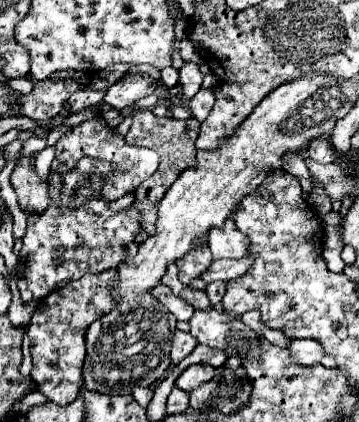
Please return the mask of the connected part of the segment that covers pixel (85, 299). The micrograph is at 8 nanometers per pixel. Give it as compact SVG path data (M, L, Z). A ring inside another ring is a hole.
M103 271L103 275L85 275L83 279L71 281L59 291L47 295L33 313L29 327L29 337L33 339L31 379L37 389L57 405L67 405L79 395L79 387L83 385L81 367L85 359L85 331L95 319L113 307L113 299L109 295L113 277L117 277L117 271Z

